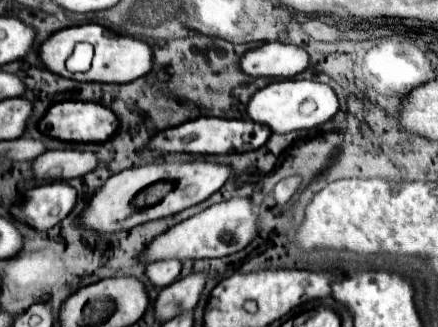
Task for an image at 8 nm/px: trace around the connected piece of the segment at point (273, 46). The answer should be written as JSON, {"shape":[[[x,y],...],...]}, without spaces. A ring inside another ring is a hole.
{"shape":[[[263,43],[241,55],[239,67],[249,77],[293,77],[309,65],[305,49],[287,43]]]}

